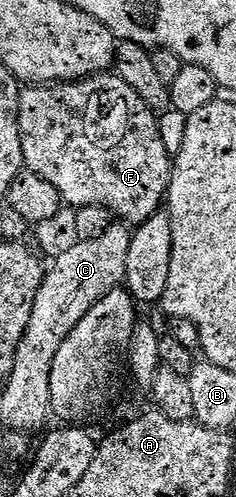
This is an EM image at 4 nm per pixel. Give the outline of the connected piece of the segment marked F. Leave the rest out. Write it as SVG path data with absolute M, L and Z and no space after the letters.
M115 74L90 76L87 80L62 80L60 84L35 84L22 87L19 98L19 134L23 142L25 168L39 174L39 178L47 178L47 182L51 182L51 186L59 190L62 201L66 205L73 204L74 209L106 207L107 210L113 212L118 221L129 226L141 225L162 211L167 200L172 172L172 157L163 144L163 138L160 137L158 117L158 113L151 111L147 102L143 102L143 98L139 98L139 94L135 94L135 90L131 90L131 86L127 86L127 82L123 82Z

